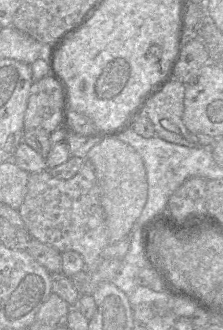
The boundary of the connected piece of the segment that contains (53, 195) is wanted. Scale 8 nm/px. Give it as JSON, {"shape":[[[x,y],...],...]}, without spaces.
{"shape":[[[85,160],[80,171],[68,180],[56,179],[48,170],[30,174],[27,192],[18,210],[32,239],[60,253],[78,252],[87,271],[97,270],[101,253],[109,244],[109,231],[100,200],[100,188],[90,162]]]}

